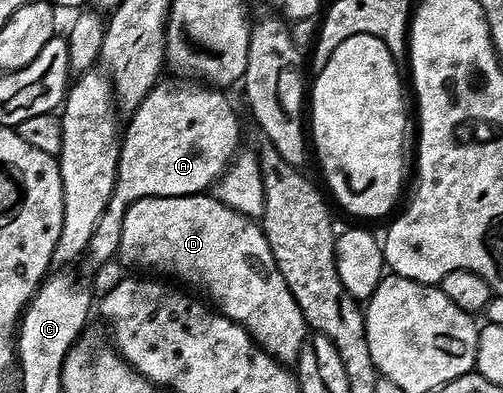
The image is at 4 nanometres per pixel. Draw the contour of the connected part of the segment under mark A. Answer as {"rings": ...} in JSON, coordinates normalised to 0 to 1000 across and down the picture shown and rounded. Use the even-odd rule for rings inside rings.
{"rings":[[[382,201],[342,204],[312,211],[245,321],[227,486],[171,626],[185,677],[233,651],[243,557],[268,511],[419,483],[479,377],[477,308],[439,229]]]}

